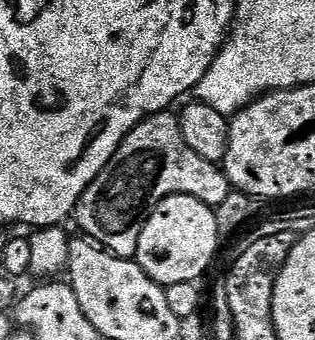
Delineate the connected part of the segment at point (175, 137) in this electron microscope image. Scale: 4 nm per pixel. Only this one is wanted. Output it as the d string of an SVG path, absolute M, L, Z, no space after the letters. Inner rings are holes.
M175 112L155 113L126 135L106 167L86 187L76 205L77 221L99 248L115 257L135 258L142 227L152 208L170 195L190 195L202 203L217 206L230 191L228 176L215 161L202 159L186 147L180 119Z

